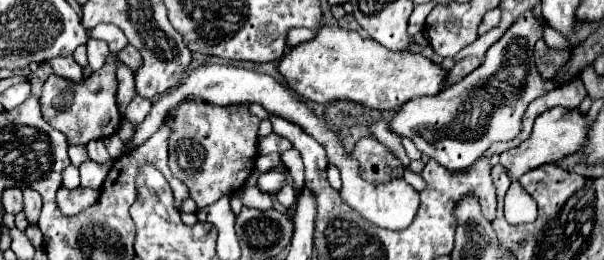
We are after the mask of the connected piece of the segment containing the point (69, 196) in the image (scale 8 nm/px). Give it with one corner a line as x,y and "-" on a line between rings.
78,186
76,190
68,190
68,188
60,188
58,190
58,208
62,214
66,216
74,216
82,210
86,210
88,206
92,206
98,200
98,190
88,190

